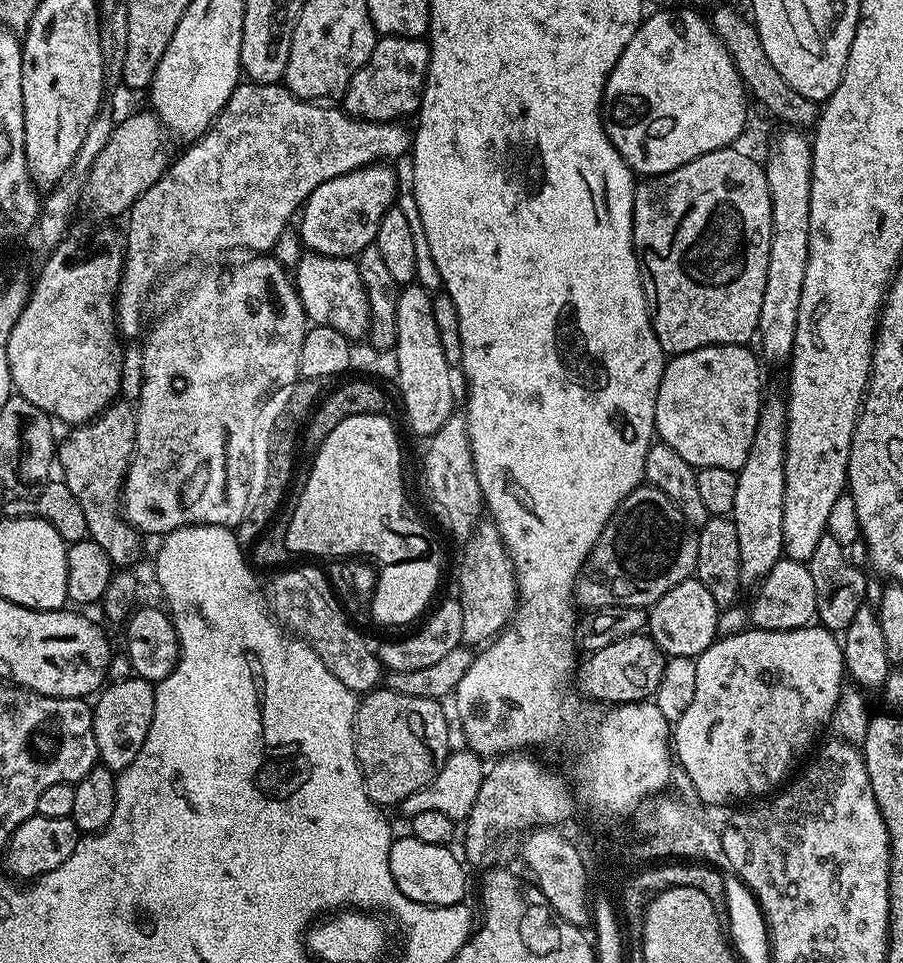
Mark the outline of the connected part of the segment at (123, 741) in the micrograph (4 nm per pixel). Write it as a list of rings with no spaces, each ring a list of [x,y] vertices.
[[[135,674],[129,675],[129,677],[129,680],[114,681],[115,679],[113,679],[95,697],[96,704],[94,700],[92,708],[94,742],[99,763],[117,774],[126,766],[130,766],[130,762],[134,762],[134,758],[138,758],[138,750],[142,750],[142,742],[146,742],[150,722],[154,718],[156,689],[153,681],[144,680]]]

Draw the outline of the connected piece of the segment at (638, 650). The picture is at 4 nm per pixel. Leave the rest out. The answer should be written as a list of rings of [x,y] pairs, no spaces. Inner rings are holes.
[[[639,634],[622,638],[608,646],[593,651],[588,661],[578,668],[578,684],[584,687],[585,697],[601,700],[601,705],[638,704],[655,697],[662,682],[666,657],[651,636]]]

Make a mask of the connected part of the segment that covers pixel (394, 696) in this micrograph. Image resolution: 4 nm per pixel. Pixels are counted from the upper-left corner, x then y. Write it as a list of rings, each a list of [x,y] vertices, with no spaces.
[[[380,686],[375,690],[367,693],[357,703],[356,706],[356,761],[360,763],[360,773],[364,779],[364,789],[366,794],[373,802],[381,806],[387,806],[387,804],[392,804],[392,806],[399,806],[403,800],[410,798],[410,794],[414,794],[418,790],[422,790],[424,787],[433,780],[438,773],[442,770],[442,766],[448,760],[450,755],[450,747],[448,748],[448,720],[444,717],[444,704],[439,700],[431,700],[430,698],[420,698],[411,697],[407,694],[396,693],[394,690]]]

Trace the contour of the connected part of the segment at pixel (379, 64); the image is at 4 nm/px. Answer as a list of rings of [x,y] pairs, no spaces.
[[[380,36],[370,58],[354,74],[342,97],[342,107],[358,120],[400,122],[420,111],[420,96],[428,73],[428,41],[415,36]]]

